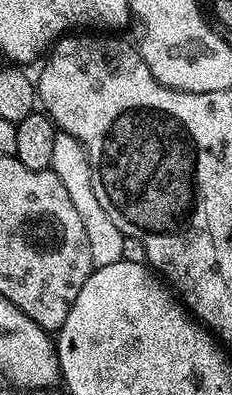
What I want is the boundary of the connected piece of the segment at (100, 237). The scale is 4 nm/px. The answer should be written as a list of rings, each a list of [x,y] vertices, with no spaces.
[[[60,133],[56,137],[56,149],[52,149],[52,169],[60,181],[64,181],[64,189],[68,189],[68,197],[72,205],[76,205],[76,213],[80,213],[80,221],[84,221],[84,233],[88,233],[88,253],[92,253],[95,267],[112,265],[120,261],[124,253],[124,241],[127,236],[116,227],[112,217],[104,213],[104,205],[96,197],[94,174],[90,171],[90,159],[86,155],[85,146],[73,135]]]

